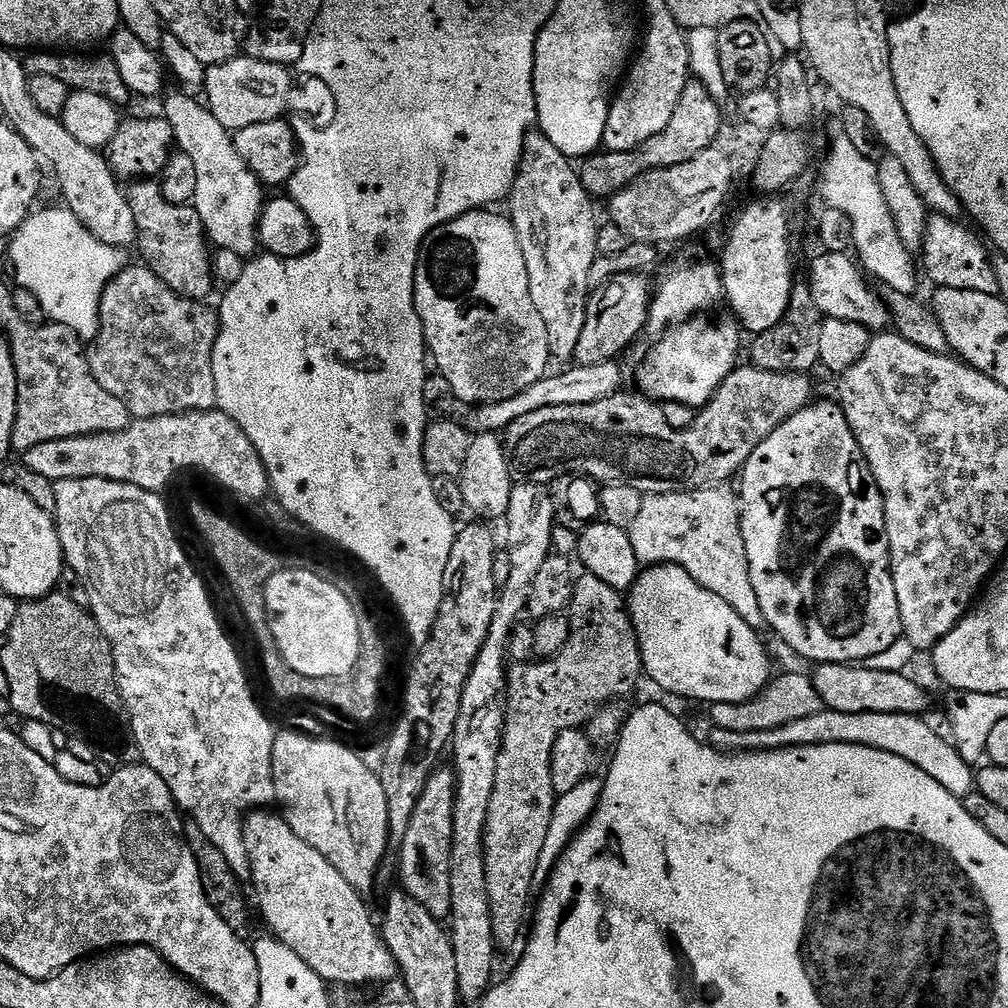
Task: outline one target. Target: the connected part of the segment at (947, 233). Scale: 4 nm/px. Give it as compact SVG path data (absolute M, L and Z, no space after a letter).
M938 214L931 215L927 222L927 229L924 231L924 244L920 249L922 260L922 268L926 270L929 280L935 287L958 289L958 290L975 290L978 293L990 294L991 296L999 295L997 276L993 270L993 259L988 256L981 242L968 230L966 230L957 219L949 216Z

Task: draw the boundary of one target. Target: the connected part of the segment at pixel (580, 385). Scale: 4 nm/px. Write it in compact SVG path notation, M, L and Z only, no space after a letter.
M617 361L594 363L593 366L576 364L566 372L543 376L538 382L534 382L534 386L526 386L522 394L514 394L514 398L473 407L471 431L476 434L481 432L500 434L514 422L518 422L518 418L523 418L526 414L534 414L534 410L546 410L550 406L586 405L610 397L613 393L621 391L623 387L622 370L618 365Z

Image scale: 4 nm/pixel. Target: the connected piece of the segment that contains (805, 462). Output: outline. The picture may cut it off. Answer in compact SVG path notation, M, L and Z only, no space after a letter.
M817 399L806 405L798 414L791 416L750 458L744 463L739 473L740 488L740 529L746 546L746 558L750 570L750 582L754 582L754 594L758 594L758 606L762 606L762 614L766 614L766 622L771 631L776 631L794 651L816 664L850 664L868 662L871 656L880 656L888 652L902 636L900 611L898 610L898 594L894 594L894 578L892 577L892 559L890 558L890 542L886 534L886 518L884 517L884 499L876 485L874 474L846 422L844 412L839 403Z

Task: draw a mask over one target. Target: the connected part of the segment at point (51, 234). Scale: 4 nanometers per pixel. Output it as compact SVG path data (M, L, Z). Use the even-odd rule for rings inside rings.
M66 206L60 208L44 208L33 211L28 219L16 229L10 240L10 261L16 271L15 283L19 287L30 290L38 302L42 302L42 310L46 310L48 320L53 324L61 324L80 337L81 341L90 342L100 329L100 303L106 286L126 266L125 249L115 248L96 240L90 230Z

